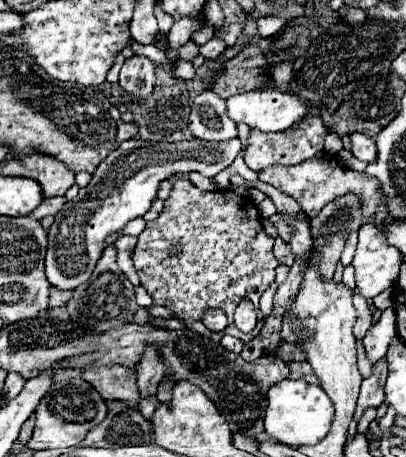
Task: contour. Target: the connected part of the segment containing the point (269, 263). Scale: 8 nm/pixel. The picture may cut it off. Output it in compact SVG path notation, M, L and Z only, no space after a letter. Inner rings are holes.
M175 178L161 216L153 222L147 222L145 230L139 234L139 242L133 250L133 264L139 274L141 286L153 296L155 304L171 306L171 310L185 322L199 322L199 326L189 328L219 342L225 332L213 332L203 324L205 310L219 308L227 316L231 316L239 300L243 296L249 296L255 310L259 312L259 296L275 282L275 268L279 264L271 250L273 238L265 234L259 210L251 198L239 196L233 190L203 192L195 188L187 178ZM171 248L177 248L179 252L171 254Z

